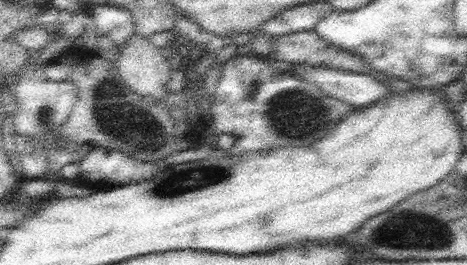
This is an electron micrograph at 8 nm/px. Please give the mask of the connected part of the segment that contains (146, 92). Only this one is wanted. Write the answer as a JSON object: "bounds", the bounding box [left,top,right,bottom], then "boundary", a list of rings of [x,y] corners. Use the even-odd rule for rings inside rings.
{"bounds":[115,34,173,101],"boundary":[[[133,34],[119,47],[118,58],[115,62],[121,79],[135,93],[142,96],[153,96],[158,100],[166,101],[170,94],[168,83],[173,73],[173,69],[169,64],[169,50],[155,46],[148,37]]]}

